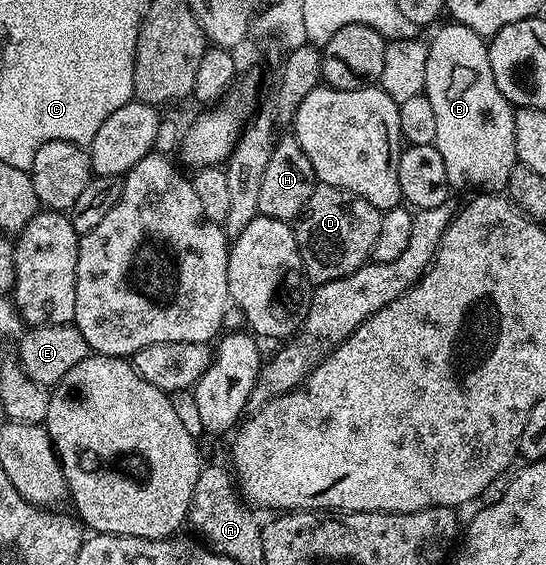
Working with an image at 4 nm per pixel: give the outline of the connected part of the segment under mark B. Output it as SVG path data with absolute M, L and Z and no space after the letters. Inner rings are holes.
M454 21L447 24L427 43L425 61L425 85L423 90L429 104L433 107L434 120L437 121L435 148L445 161L445 173L452 188L476 187L479 193L499 193L507 186L507 178L517 165L515 157L515 112L516 108L497 89L493 81L493 69L489 69L487 43L484 36L473 33L465 25Z

